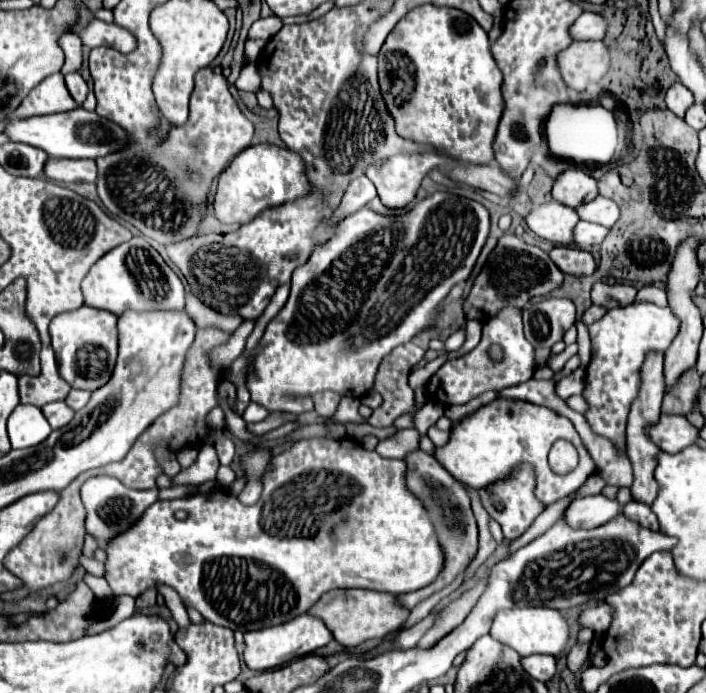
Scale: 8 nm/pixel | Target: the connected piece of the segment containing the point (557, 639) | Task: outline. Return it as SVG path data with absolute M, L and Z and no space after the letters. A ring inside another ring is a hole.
M533 606L511 608L497 612L491 626L491 636L517 650L521 656L531 656L531 654L559 656L561 652L565 652L569 642L569 624L561 616L561 612L553 608L533 608Z

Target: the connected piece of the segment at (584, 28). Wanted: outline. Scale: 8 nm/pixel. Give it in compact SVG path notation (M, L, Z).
M583 12L571 26L571 36L575 40L603 40L607 34L607 20L595 12Z

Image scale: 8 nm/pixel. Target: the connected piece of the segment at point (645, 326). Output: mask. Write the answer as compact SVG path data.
M651 302L631 304L623 308L609 310L601 320L589 326L591 336L591 362L587 366L583 398L589 404L585 412L591 430L597 436L603 436L613 442L613 446L625 454L625 426L633 400L641 388L641 366L645 364L647 354L663 354L679 330L679 318L669 306L661 308Z

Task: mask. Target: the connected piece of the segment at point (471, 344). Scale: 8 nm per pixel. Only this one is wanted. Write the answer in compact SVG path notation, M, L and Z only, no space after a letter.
M467 319L466 340L458 351L449 352L449 360L458 358L473 350L480 342L483 323L475 319Z

